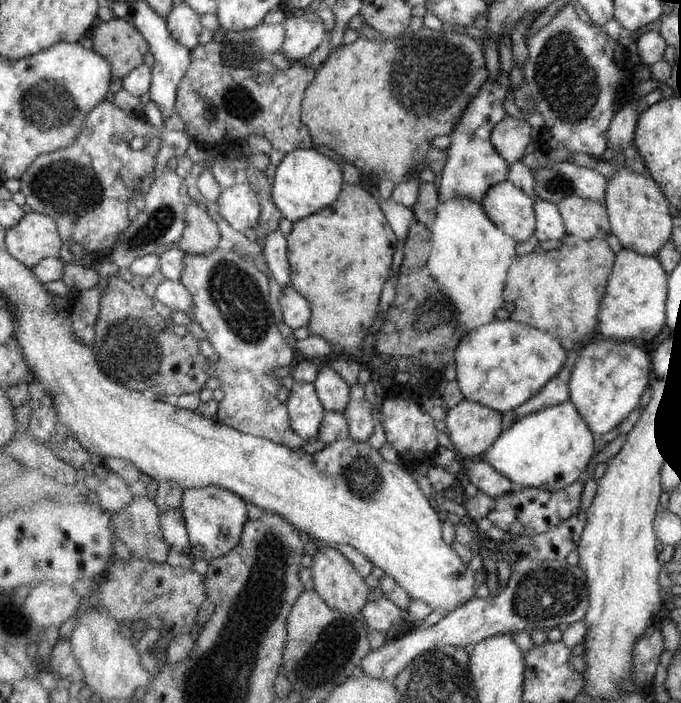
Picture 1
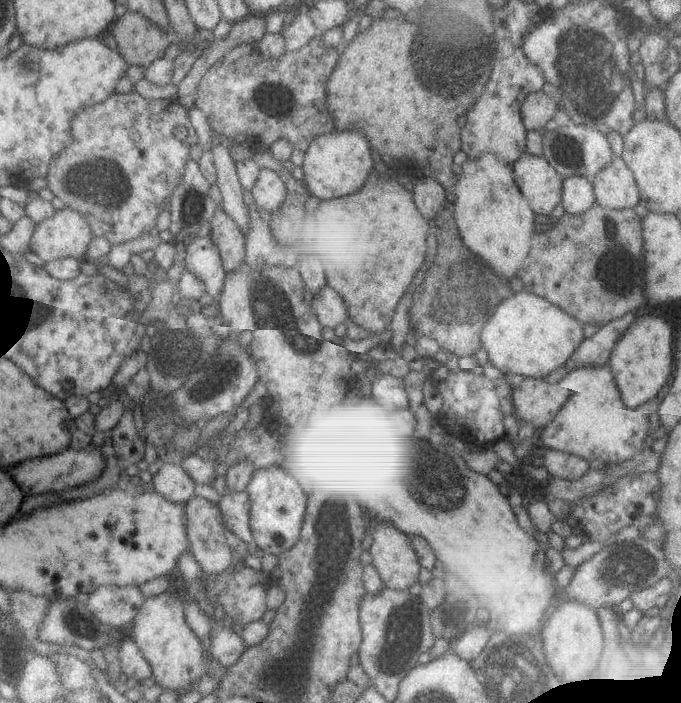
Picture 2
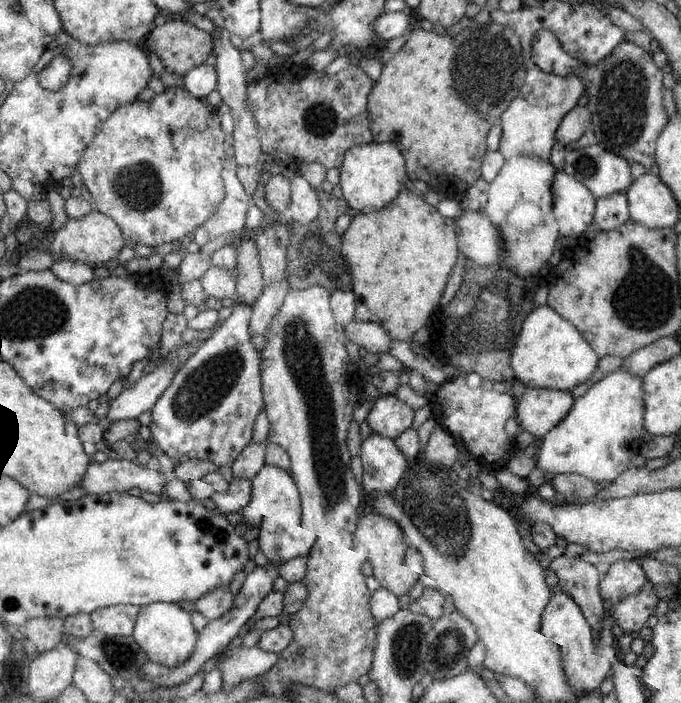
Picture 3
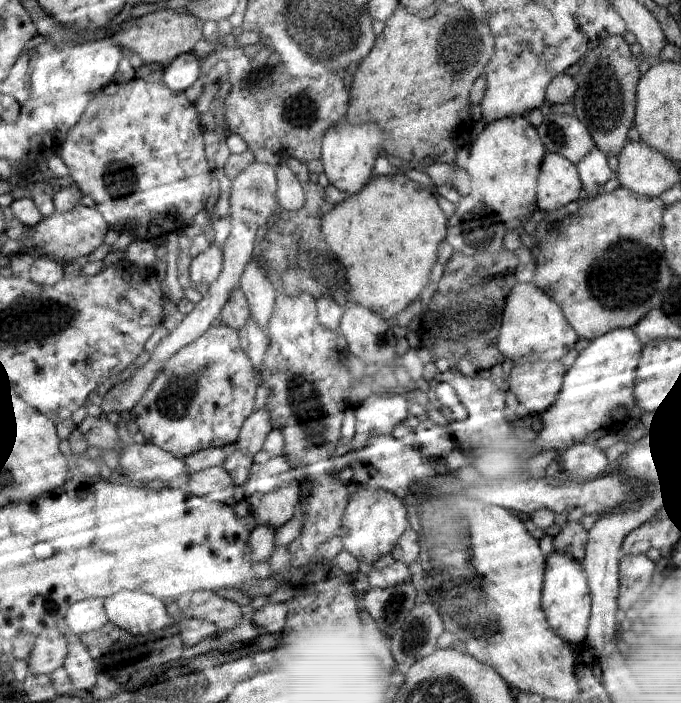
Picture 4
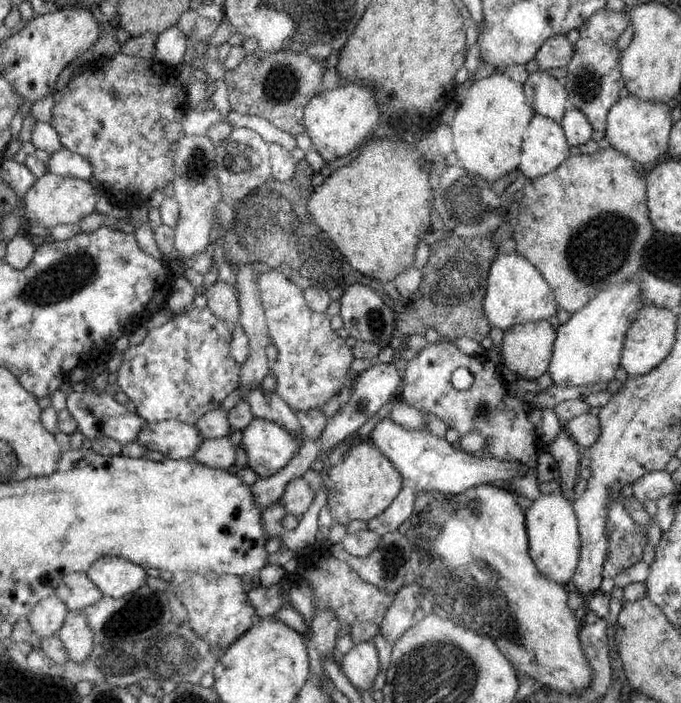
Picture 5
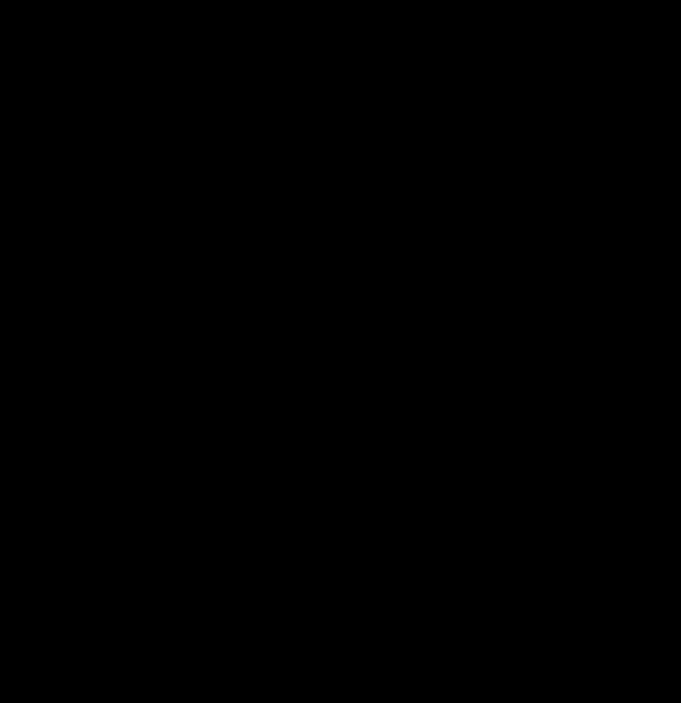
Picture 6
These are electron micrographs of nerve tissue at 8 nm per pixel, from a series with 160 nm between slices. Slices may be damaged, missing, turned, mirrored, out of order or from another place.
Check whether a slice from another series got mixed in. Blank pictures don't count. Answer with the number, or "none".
none

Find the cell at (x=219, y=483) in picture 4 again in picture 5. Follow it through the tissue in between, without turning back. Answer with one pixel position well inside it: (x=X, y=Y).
(x=218, y=454)

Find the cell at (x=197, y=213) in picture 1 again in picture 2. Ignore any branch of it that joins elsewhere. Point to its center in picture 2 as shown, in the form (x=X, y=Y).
(x=226, y=235)

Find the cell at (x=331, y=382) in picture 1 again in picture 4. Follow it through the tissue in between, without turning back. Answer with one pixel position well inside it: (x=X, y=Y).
(x=379, y=413)

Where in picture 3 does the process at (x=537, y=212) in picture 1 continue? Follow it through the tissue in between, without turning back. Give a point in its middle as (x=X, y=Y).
(x=612, y=211)

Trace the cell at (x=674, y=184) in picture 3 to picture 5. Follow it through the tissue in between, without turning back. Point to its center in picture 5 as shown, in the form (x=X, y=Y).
(x=653, y=67)

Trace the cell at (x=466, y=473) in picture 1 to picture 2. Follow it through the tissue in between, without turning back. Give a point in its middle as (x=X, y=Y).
(x=557, y=464)

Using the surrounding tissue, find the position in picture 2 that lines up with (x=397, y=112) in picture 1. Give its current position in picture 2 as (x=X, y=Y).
(x=417, y=93)

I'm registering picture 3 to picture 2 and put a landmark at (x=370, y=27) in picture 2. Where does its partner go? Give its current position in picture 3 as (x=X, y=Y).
(x=406, y=43)

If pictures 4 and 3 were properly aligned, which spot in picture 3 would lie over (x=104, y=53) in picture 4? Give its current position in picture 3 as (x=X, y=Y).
(x=128, y=57)

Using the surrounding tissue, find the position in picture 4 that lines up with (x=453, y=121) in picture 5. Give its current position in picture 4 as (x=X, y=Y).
(x=468, y=151)

